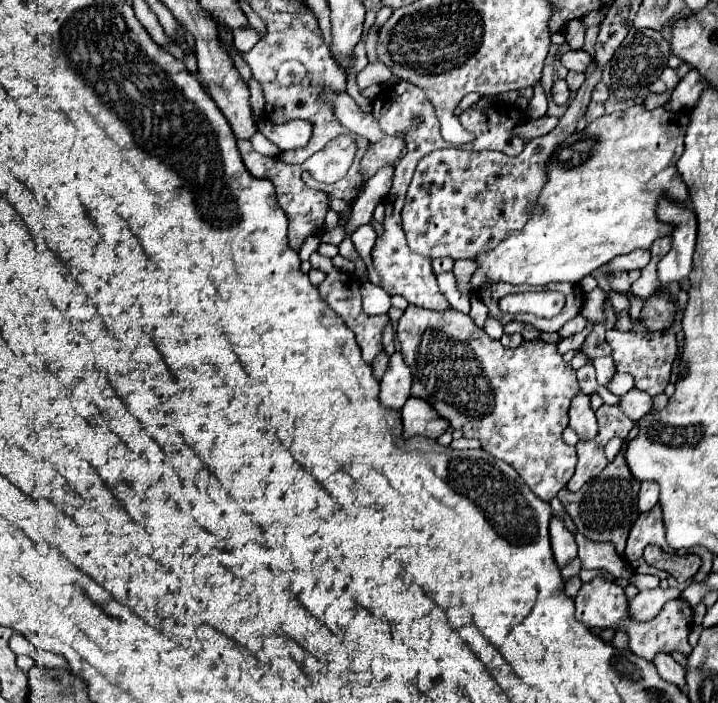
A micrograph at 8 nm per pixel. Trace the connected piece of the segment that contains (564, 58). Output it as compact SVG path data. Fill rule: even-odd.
M567 51L567 53L561 55L561 65L569 71L585 73L591 63L593 63L593 57L587 55L585 51Z

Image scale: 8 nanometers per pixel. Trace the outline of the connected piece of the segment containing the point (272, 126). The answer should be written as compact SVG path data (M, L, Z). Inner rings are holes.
M265 121L265 123L259 123L259 129L263 127L263 135L275 143L281 151L287 151L287 149L297 149L297 147L305 147L311 139L311 131L313 131L313 125L309 121L287 121L287 123L271 123L271 121Z

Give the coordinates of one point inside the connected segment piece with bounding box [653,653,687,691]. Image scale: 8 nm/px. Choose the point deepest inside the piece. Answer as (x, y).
(670, 671)

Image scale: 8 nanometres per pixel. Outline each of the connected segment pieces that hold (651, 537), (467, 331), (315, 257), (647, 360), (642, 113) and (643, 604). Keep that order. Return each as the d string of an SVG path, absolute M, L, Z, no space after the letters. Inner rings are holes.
M655 505L647 513L641 513L631 527L627 547L625 547L625 559L631 565L631 569L635 569L635 573L645 573L643 549L649 543L669 549L669 545L665 541L665 527L663 527L663 517L661 517L659 505Z
M409 305L397 325L397 339L405 363L413 373L411 395L427 401L441 417L445 417L453 429L463 431L465 437L481 441L481 447L493 457L507 461L531 487L531 491L551 501L573 477L577 465L577 451L565 445L561 433L569 425L567 409L573 395L579 393L575 371L557 353L557 343L545 343L541 339L523 341L517 349L507 349L501 341L491 339L473 319L455 309L427 311Z
M315 251L315 253L309 257L309 261L311 261L311 267L313 267L313 269L321 269L321 271L327 275L327 279L319 285L319 291L321 291L319 295L329 303L329 307L331 307L337 315L343 317L343 321L347 323L347 327L349 327L349 329L355 333L355 337L357 337L357 343L359 343L361 353L363 353L363 359L365 359L367 363L371 363L373 357L383 349L381 331L383 331L385 325L389 323L389 317L387 317L387 315L367 315L367 313L363 311L363 307L361 307L361 293L359 293L361 283L355 279L355 291L349 291L347 279L341 277L341 273L333 267L333 263L331 263L329 257L323 257L319 251Z
M617 329L607 331L607 341L613 347L613 359L617 371L631 373L635 377L635 385L639 391L649 395L659 395L665 391L673 363L677 359L677 341L673 331L657 331L657 333L621 333Z
M635 105L627 111L615 111L611 115L603 115L599 117L597 121L593 121L591 125L587 125L583 131L577 131L573 135L569 135L549 157L547 165L545 165L545 171L547 171L547 181L545 181L545 187L541 189L539 193L539 199L537 199L537 207L541 209L539 213L535 213L533 217L529 217L529 221L525 223L525 227L521 231L515 231L515 233L509 233L509 237L505 237L505 241L501 241L495 249L491 251L485 251L485 253L479 253L477 257L473 257L473 261L477 263L477 269L475 273L471 275L471 281L469 281L469 291L471 295L475 295L479 289L487 287L487 285L493 285L493 283L511 283L511 285L547 285L551 281L557 281L557 283L579 283L585 275L593 273L595 269L599 269L601 265L609 263L613 257L619 257L619 255L627 255L635 249L649 249L651 243L657 239L657 237L663 237L663 235L669 235L671 233L671 227L665 225L665 223L659 223L655 219L655 205L659 201L659 197L669 197L669 199L675 199L679 201L681 205L687 203L687 185L683 183L683 179L677 175L677 159L679 159L679 151L683 151L683 135L685 135L685 127L687 127L687 121L689 121L689 111L679 111L679 113L671 113L671 111L665 111L665 107L659 107L655 111L647 111L643 105Z
M647 589L647 591L639 591L631 601L629 601L629 619L635 621L651 621L651 617L655 617L663 605L671 599L677 599L681 593L679 589Z

